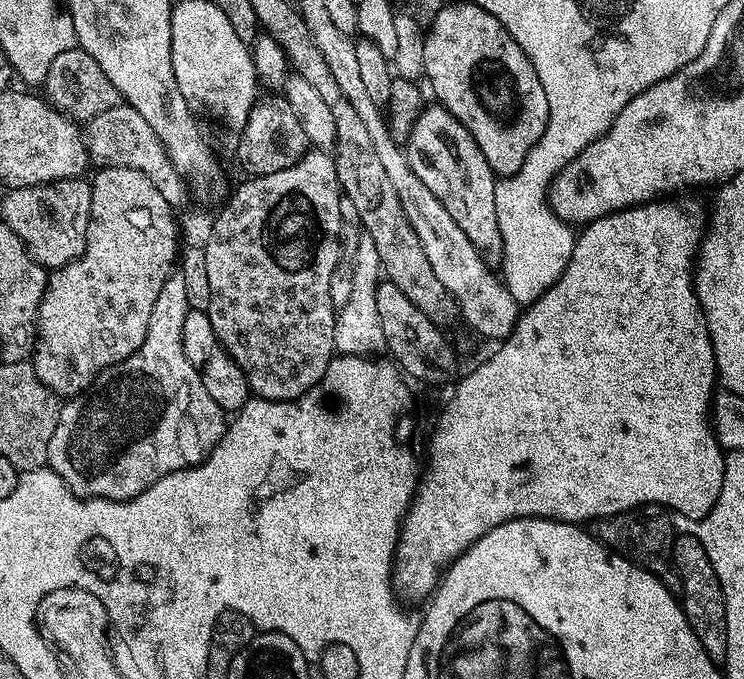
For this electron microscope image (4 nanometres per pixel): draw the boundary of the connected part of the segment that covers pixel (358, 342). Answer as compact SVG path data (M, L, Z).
M362 230L356 242L352 293L347 304L339 307L337 313L334 328L335 348L339 355L378 356L387 349L376 298L377 286L382 282L383 268L370 233Z

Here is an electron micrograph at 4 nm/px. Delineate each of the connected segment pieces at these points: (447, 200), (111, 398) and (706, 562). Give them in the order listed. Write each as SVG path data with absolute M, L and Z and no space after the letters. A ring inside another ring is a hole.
M439 106L425 107L420 116L412 123L412 132L406 141L406 155L410 170L422 178L430 194L446 206L450 218L462 226L466 238L474 242L478 254L489 266L496 266L504 259L502 250L502 230L498 230L498 214L494 210L494 186L498 179L491 166L486 162L478 142L450 114Z
M179 270L173 271L172 275L166 278L166 286L162 286L161 292L158 293L158 299L154 301L154 310L150 310L150 326L146 330L146 338L142 346L130 358L110 366L104 372L97 376L96 381L89 386L85 392L78 396L73 396L60 409L58 426L54 426L54 435L50 437L50 446L48 447L47 467L52 468L66 482L68 489L76 496L91 498L93 500L129 500L142 490L154 486L158 478L166 478L166 474L177 472L183 468L193 468L196 464L204 463L205 458L216 449L216 444L226 431L226 413L223 408L206 394L206 386L202 386L202 378L194 366L190 366L190 358L186 358L184 347L182 346L182 326L186 323L186 314L190 311L188 299L186 298L186 278L182 278Z
M691 534L677 535L672 541L672 567L680 579L678 596L690 622L690 630L694 630L698 642L702 642L702 650L706 650L710 659L723 661L726 654L726 606L722 586L714 574L714 566L710 566L710 558L706 558L702 542Z

